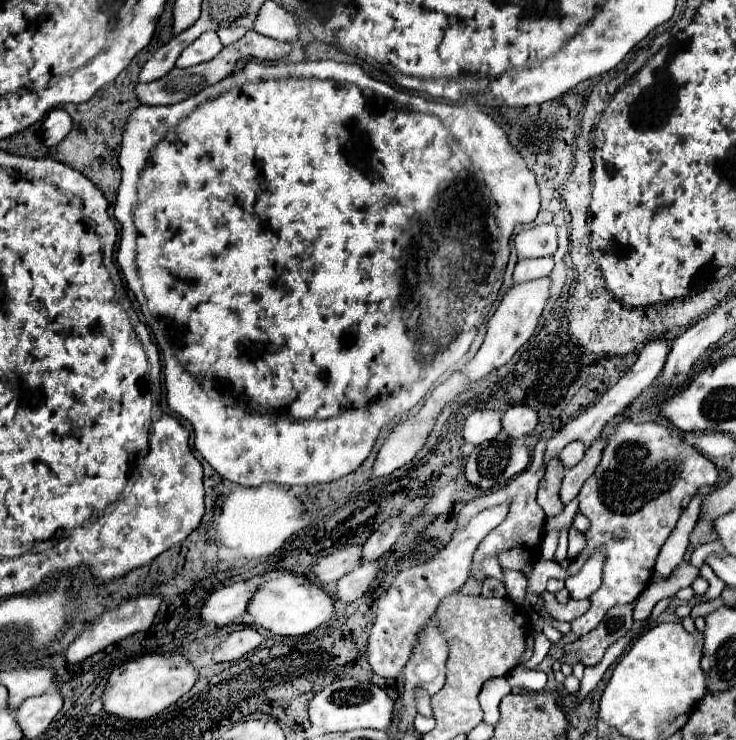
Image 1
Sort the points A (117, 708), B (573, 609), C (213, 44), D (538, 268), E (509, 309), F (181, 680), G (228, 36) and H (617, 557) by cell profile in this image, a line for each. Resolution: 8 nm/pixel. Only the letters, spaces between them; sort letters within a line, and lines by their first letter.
A F
B
C
D
E
G
H

